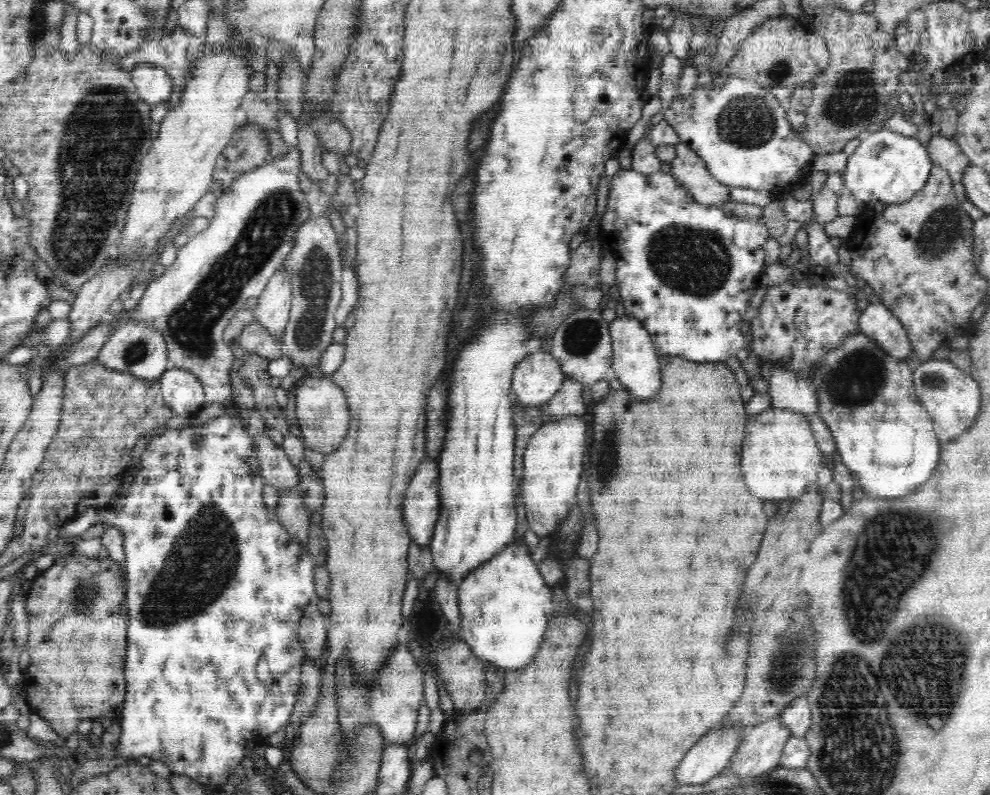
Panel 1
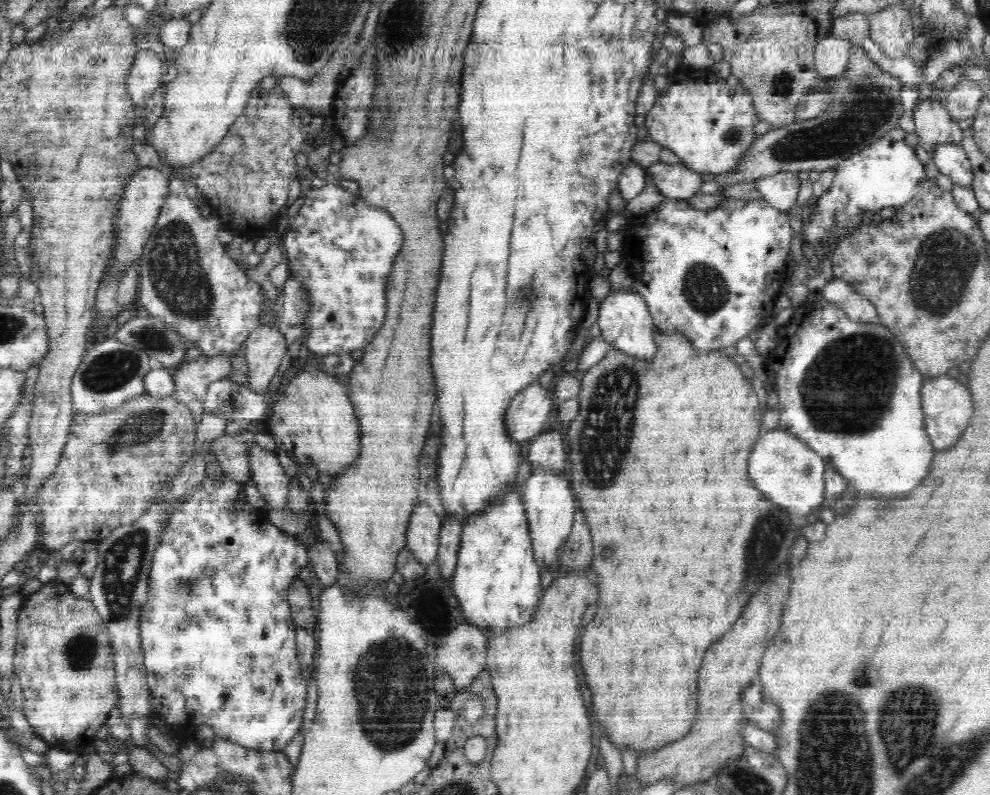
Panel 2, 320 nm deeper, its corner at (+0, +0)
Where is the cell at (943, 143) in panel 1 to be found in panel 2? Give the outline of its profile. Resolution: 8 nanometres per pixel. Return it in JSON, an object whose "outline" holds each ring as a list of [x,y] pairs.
{"outline":[[[919,98],[912,116],[918,143],[929,154],[940,144],[960,145],[962,142],[963,124],[955,121],[936,98]]]}

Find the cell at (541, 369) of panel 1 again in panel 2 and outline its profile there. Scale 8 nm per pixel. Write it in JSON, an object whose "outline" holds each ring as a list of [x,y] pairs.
{"outline":[[[538,380],[529,384],[525,390],[522,390],[514,396],[506,411],[506,429],[508,430],[508,433],[510,433],[510,437],[519,442],[526,442],[540,435],[542,432],[545,432],[547,429],[545,424],[549,423],[548,416],[550,416],[552,408],[554,408],[554,402],[552,402],[550,392],[548,392],[546,388],[542,388],[542,386],[538,386]]]}

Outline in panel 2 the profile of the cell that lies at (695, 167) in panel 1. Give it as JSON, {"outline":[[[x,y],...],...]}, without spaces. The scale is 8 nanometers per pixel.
{"outline":[[[660,161],[645,168],[645,173],[666,199],[694,197],[700,193],[701,184],[704,182],[702,173],[688,168],[683,163],[668,165]]]}

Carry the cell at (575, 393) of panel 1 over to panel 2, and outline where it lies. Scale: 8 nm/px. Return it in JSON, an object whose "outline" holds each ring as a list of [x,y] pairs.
{"outline":[[[550,426],[545,432],[532,439],[528,460],[532,467],[544,465],[548,469],[566,470],[566,448],[564,436],[559,431],[560,426]]]}

